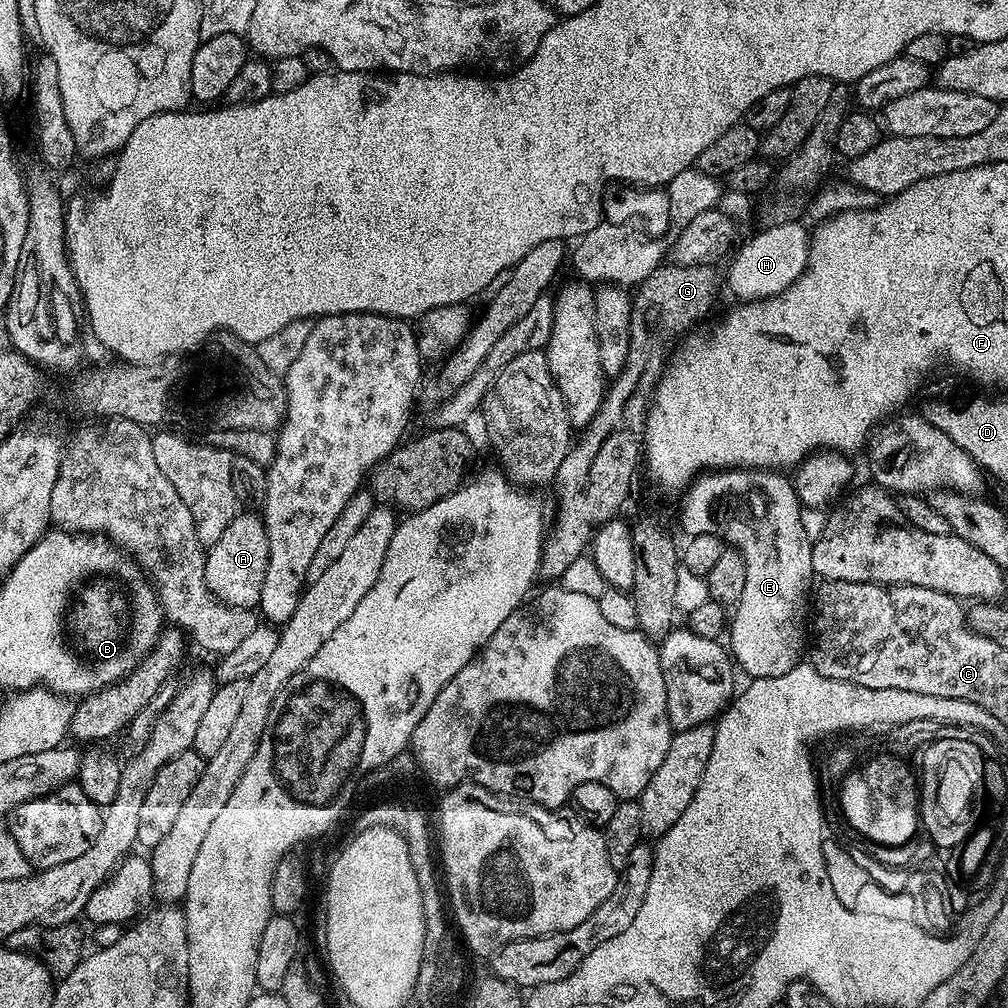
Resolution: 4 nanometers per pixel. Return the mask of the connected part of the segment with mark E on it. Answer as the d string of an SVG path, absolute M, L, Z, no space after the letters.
M730 468L727 470L708 470L702 474L702 484L694 486L689 483L683 489L682 495L686 497L686 514L678 514L678 524L684 531L684 534L697 536L698 534L714 534L724 541L725 545L737 548L742 554L742 558L746 562L746 586L742 589L742 598L734 605L733 614L730 616L730 632L732 628L732 644L730 643L730 652L734 657L735 663L745 672L745 677L761 680L762 678L774 678L778 674L786 674L786 670L790 670L796 664L801 663L802 653L806 648L806 597L808 592L808 579L813 579L812 571L812 546L808 536L805 535L804 527L800 521L800 511L802 505L796 496L793 483L787 476L780 476L776 470L761 470L758 468Z

